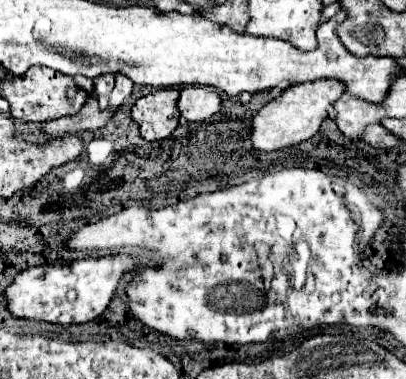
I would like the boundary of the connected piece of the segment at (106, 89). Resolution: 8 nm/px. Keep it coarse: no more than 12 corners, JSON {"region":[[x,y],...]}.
{"region":[[113,75],[93,79],[99,109],[107,109]]}

